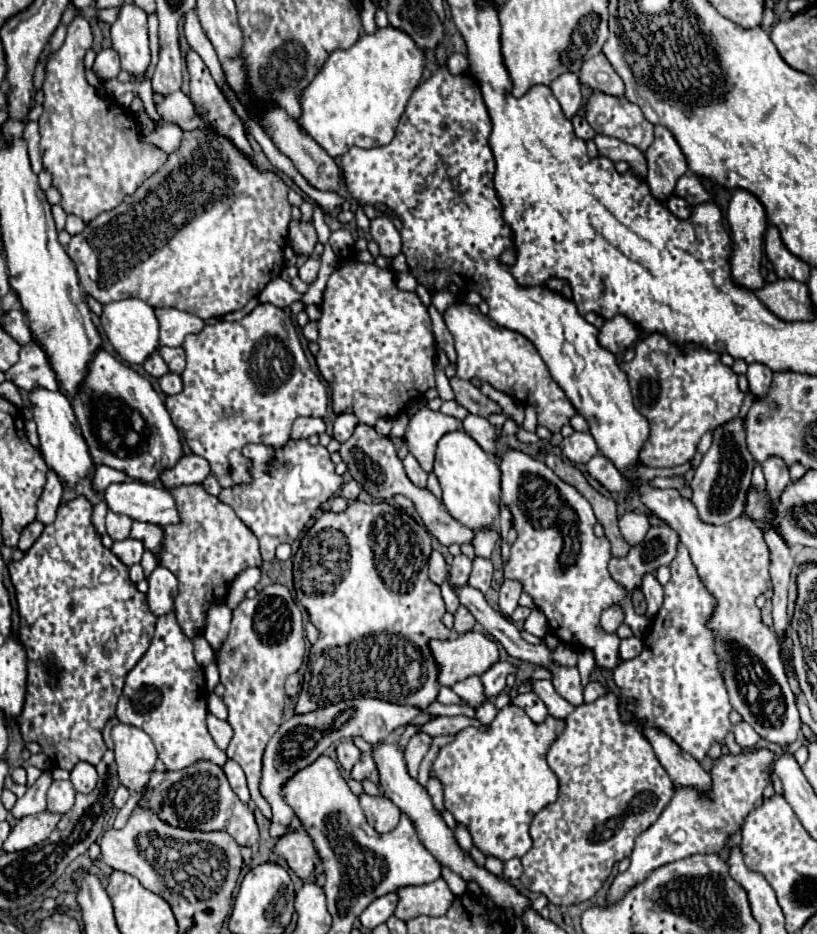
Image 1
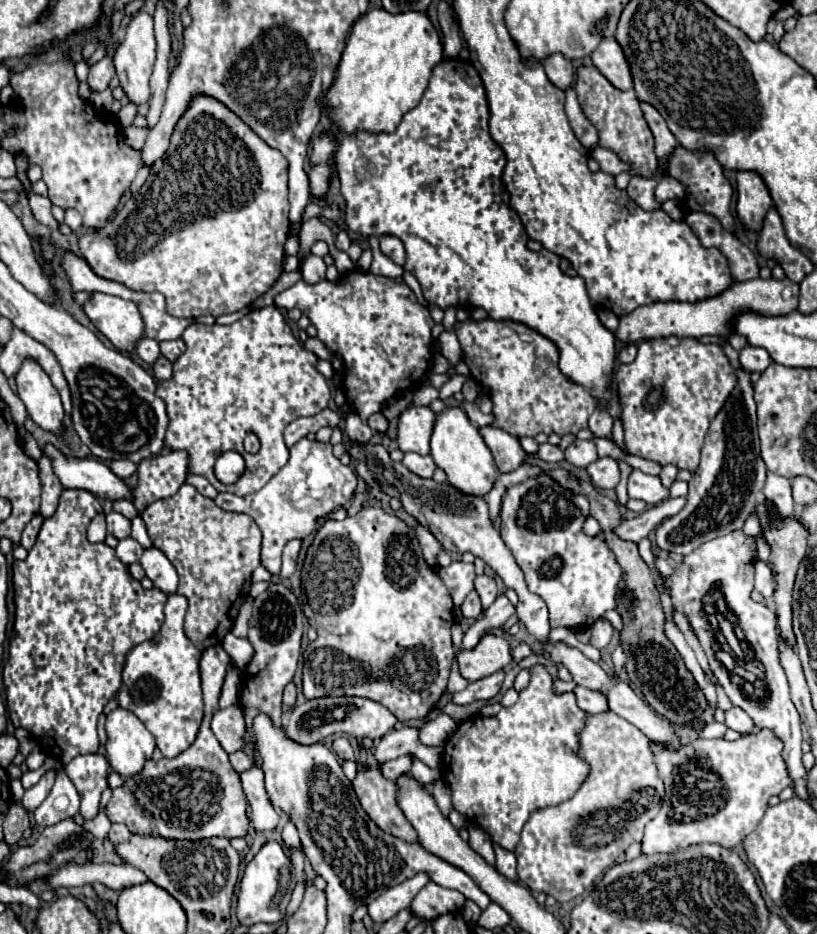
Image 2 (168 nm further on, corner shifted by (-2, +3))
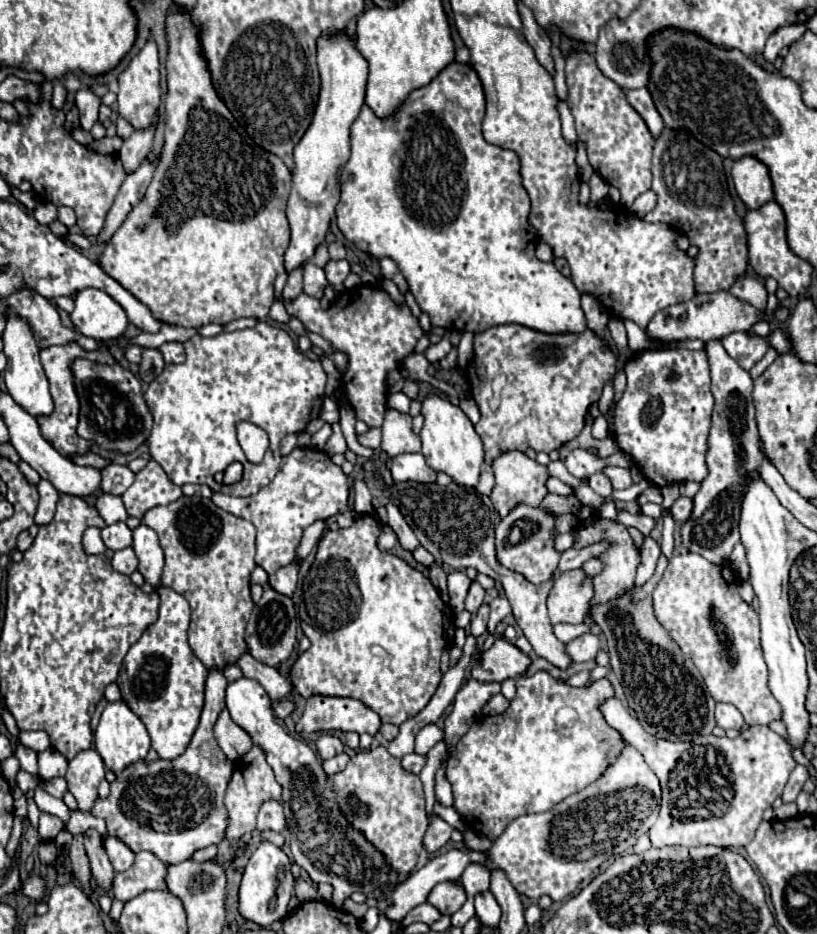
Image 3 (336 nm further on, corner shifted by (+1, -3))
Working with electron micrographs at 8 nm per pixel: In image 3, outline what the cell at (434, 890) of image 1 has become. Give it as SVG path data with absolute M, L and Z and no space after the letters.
M457 881L439 883L429 895L429 903L435 905L443 915L453 915L465 903L465 889Z

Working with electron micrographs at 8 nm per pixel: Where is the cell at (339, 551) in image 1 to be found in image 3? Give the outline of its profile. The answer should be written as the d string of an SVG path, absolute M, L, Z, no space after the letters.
M359 515L355 519L355 523L347 529L337 529L337 531L327 531L317 547L317 555L315 561L309 569L309 575L303 581L303 601L305 601L305 609L307 609L307 623L303 623L303 633L307 635L307 639L311 641L311 647L299 655L299 659L295 661L293 669L291 669L291 683L297 687L297 693L303 697L311 697L311 695L337 695L337 697L351 697L361 701L363 705L367 705L369 709L373 709L383 723L393 723L393 725L401 725L403 721L407 721L409 717L417 715L433 697L439 681L441 681L441 671L439 671L439 659L443 649L447 647L447 629L445 629L445 605L437 593L437 589L433 587L433 583L429 581L429 577L425 577L421 571L409 567L403 559L379 551L377 547L377 537L379 537L379 523L373 515Z

